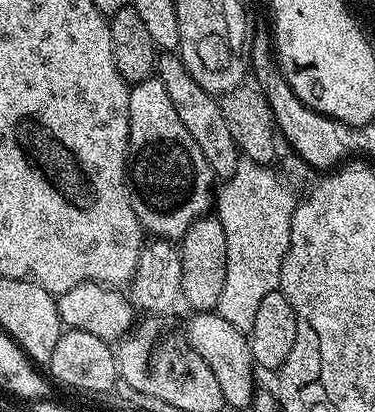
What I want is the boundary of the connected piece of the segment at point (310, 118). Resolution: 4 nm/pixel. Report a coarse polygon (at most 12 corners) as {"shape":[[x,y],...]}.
{"shape":[[249,33],[249,73],[278,136],[312,170],[340,164],[334,120],[289,87],[273,33]]}

